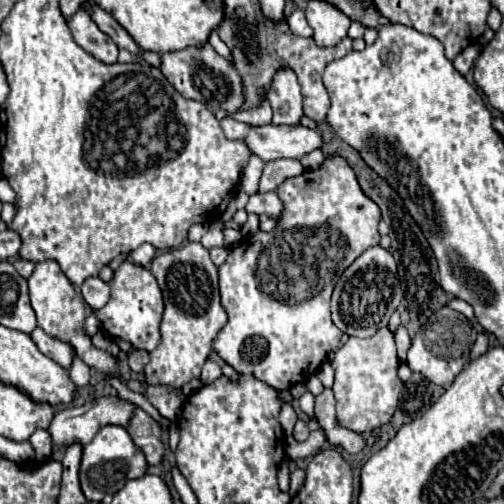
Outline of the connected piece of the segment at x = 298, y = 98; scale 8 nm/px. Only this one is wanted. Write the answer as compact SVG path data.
M280 70L270 86L268 102L274 110L274 124L278 126L298 126L302 112L302 94L292 70Z

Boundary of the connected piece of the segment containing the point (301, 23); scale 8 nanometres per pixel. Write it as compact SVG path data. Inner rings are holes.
M294 10L290 16L288 16L288 24L292 28L292 32L296 36L312 36L312 28L308 26L306 22L306 16L304 16L304 10Z

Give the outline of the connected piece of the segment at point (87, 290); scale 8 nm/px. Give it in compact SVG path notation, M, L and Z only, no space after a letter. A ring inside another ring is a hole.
M88 278L80 286L80 292L92 310L100 310L110 300L110 286L106 282L102 282L100 278Z

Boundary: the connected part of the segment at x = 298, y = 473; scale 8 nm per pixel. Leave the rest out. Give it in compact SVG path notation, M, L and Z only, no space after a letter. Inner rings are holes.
M294 468L294 472L290 474L290 490L288 490L288 494L296 496L296 492L302 488L304 480L306 480L306 472L302 468Z

